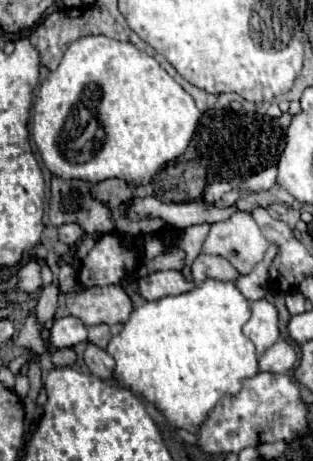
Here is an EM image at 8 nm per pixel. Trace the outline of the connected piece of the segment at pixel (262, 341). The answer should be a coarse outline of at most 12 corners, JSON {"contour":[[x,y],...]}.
{"contour":[[251,302],[243,334],[261,356],[279,340],[279,312]]}

